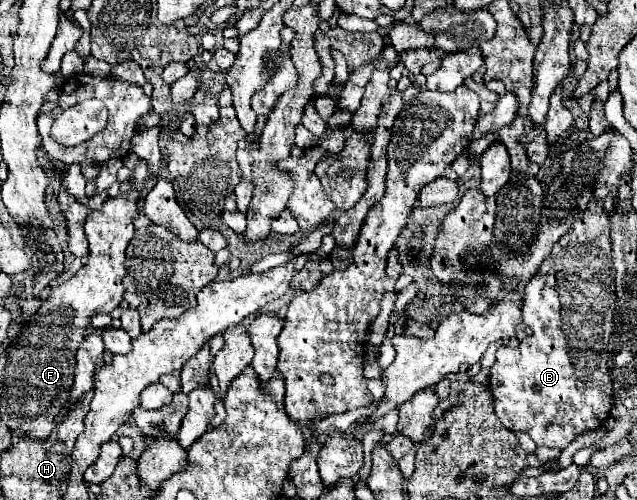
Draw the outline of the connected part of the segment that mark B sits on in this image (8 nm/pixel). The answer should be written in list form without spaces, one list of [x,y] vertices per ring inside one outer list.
[[[592,201],[588,209],[572,223],[572,231],[554,243],[550,255],[542,261],[538,273],[524,289],[522,317],[532,329],[532,335],[516,347],[502,345],[496,351],[488,387],[494,397],[494,411],[506,429],[526,431],[536,445],[562,451],[580,433],[602,427],[614,401],[614,387],[608,369],[608,343],[610,325],[614,327],[614,313],[616,269],[612,261],[610,223],[602,211],[602,203]]]

